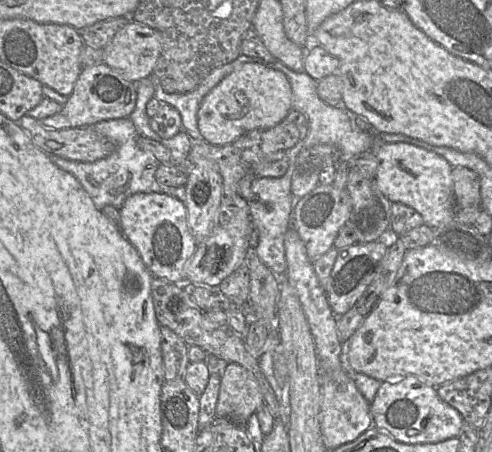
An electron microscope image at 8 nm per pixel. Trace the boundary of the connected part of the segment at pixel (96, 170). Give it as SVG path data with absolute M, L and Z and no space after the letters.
M130 118L104 120L88 125L88 127L101 133L113 143L114 150L110 155L94 162L79 162L51 153L47 154L55 165L71 173L80 182L99 210L103 210L108 205L119 209L127 197L136 193L164 193L184 201L185 186L170 187L157 182L155 172L161 163L152 153L138 146L140 135Z

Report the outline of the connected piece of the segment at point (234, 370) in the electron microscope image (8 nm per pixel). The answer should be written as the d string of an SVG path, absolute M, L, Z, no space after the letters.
M228 363L220 375L216 417L245 426L251 415L265 405L258 383L242 366Z

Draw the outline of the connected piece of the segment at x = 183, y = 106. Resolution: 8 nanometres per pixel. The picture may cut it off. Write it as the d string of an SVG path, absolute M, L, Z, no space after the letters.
M241 56L237 61L233 63L214 69L203 81L199 83L199 85L195 89L187 93L172 93L172 94L167 93L164 91L161 84L159 83L158 85L155 86L154 98L176 109L181 116L183 130L186 131L188 136L193 141L202 141L204 139L201 136L201 133L198 128L198 123L197 123L197 113L198 113L200 103L202 99L204 98L204 96L211 89L213 89L225 76L227 76L229 73L237 69L242 64L242 58L247 58L247 57Z

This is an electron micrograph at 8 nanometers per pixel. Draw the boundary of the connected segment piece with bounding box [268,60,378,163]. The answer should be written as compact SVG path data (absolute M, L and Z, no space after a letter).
M279 60L268 65L282 71L287 76L292 89L293 108L307 116L309 129L304 141L305 146L313 147L318 144L334 146L342 152L342 163L347 163L357 154L374 151L378 141L373 141L372 135L362 131L346 111L340 107L329 105L322 100L318 95L317 80L305 71L296 72L288 68Z

